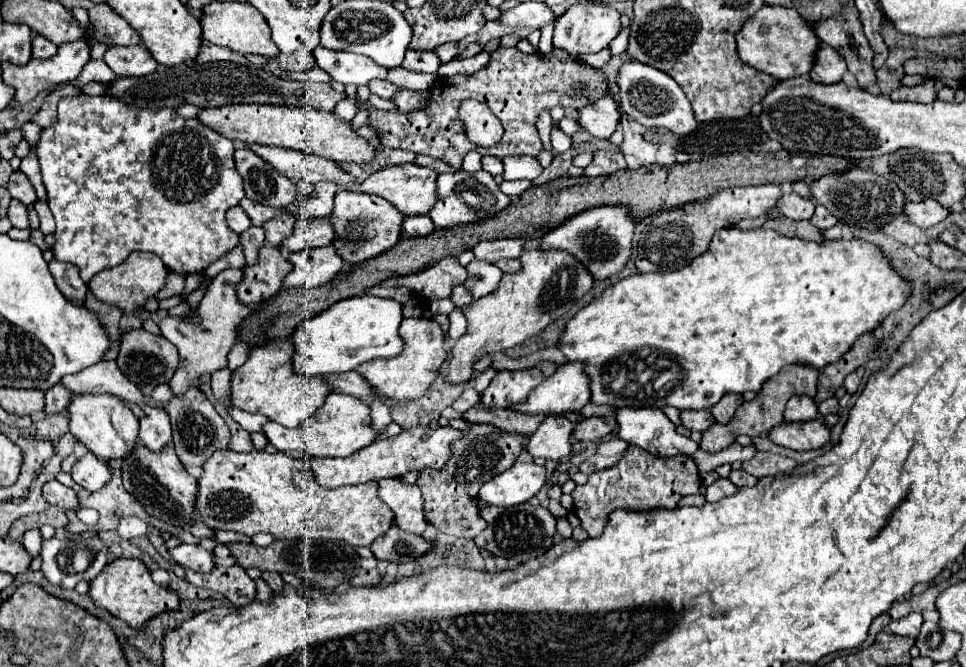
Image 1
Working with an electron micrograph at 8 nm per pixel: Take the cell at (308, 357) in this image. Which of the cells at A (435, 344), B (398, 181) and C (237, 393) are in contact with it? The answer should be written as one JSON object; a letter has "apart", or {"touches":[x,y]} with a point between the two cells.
{"A":{"touches":[393,356]},"B":"apart","C":{"touches":[293,364]}}

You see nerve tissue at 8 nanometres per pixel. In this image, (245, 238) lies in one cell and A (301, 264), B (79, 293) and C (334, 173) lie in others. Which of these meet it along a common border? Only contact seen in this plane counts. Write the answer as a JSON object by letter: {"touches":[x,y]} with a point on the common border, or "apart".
{"A":"apart","B":"apart","C":"apart"}

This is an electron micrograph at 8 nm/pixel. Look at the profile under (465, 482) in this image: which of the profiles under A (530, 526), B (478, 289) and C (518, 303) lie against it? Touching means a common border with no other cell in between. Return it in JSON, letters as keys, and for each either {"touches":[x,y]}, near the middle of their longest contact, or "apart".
{"A":{"touches":[485,524]},"B":"apart","C":"apart"}

